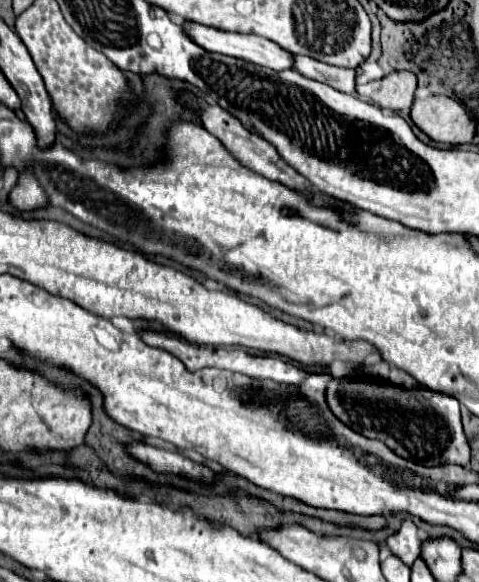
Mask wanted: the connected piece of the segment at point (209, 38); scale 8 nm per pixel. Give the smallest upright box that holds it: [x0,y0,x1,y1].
[182,21,292,71]

